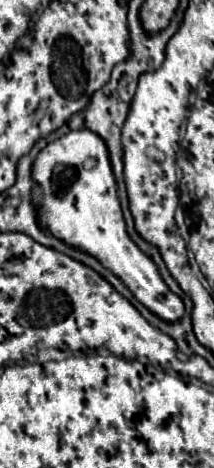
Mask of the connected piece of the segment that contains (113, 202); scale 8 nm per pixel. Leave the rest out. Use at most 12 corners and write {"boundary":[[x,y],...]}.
{"boundary":[[73,130],[33,164],[39,224],[161,320],[183,316],[125,230],[107,142]]}

